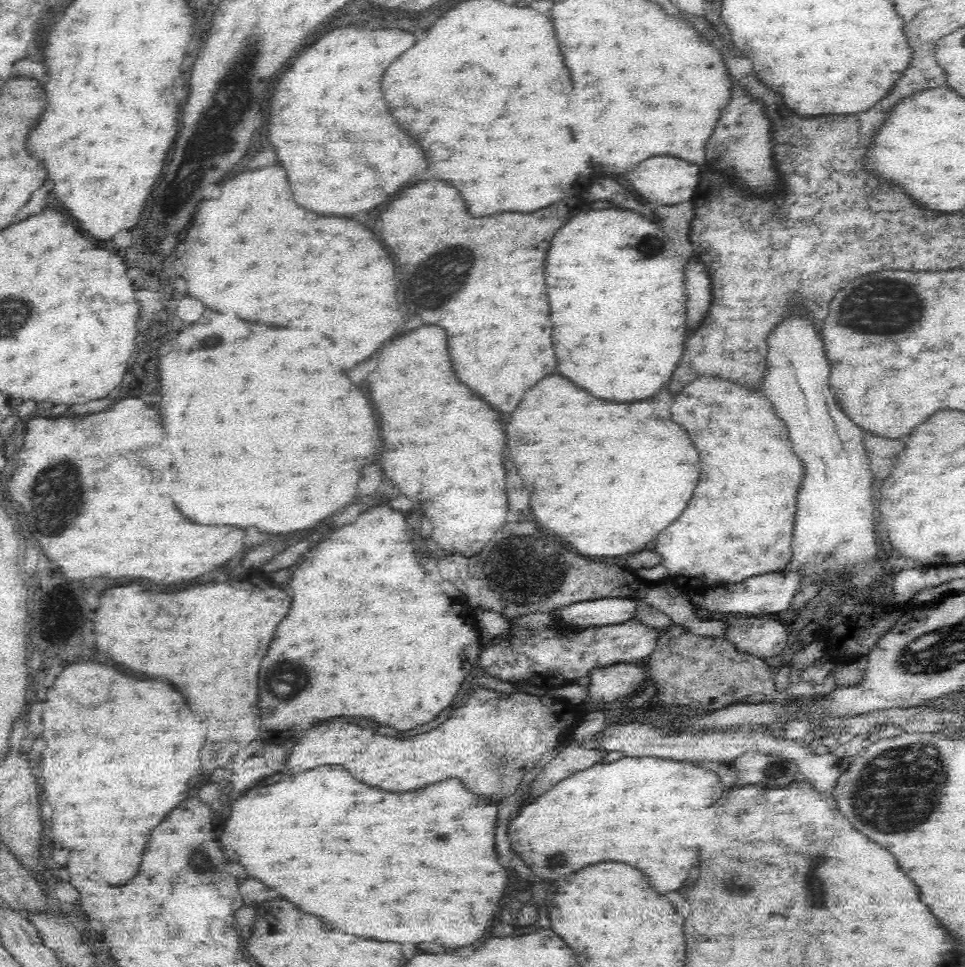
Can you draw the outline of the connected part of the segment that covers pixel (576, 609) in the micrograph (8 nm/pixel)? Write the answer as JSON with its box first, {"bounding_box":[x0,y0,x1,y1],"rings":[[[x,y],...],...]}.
{"bounding_box":[556,597,640,627],"rings":[[[602,597],[598,600],[575,602],[570,606],[556,609],[562,621],[570,627],[590,625],[622,624],[636,617],[640,600],[628,597]]]}

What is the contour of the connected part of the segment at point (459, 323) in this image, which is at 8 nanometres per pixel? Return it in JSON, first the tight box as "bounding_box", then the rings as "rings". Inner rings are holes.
{"bounding_box":[380,180,574,420],"rings":[[[440,180],[420,182],[418,186],[404,190],[400,198],[392,200],[388,210],[380,214],[384,244],[396,250],[396,258],[400,262],[404,260],[402,266],[408,264],[408,274],[412,272],[412,277],[406,276],[406,280],[410,280],[410,284],[406,284],[408,289],[399,289],[402,288],[400,284],[397,294],[401,296],[402,292],[408,292],[409,297],[415,296],[413,293],[416,292],[416,297],[410,302],[409,298],[408,302],[399,302],[400,310],[406,307],[410,316],[422,318],[422,324],[446,330],[448,356],[458,380],[480,396],[492,410],[500,412],[502,420],[514,412],[528,388],[556,370],[552,328],[548,328],[546,334],[546,318],[550,310],[544,284],[544,258],[554,232],[566,224],[570,216],[574,216],[574,212],[562,200],[532,214],[502,212],[486,218],[472,218],[466,216],[466,206],[458,192]]]}

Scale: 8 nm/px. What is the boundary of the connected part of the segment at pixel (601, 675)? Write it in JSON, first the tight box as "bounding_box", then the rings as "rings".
{"bounding_box":[585,664,644,711],"rings":[[[614,664],[608,668],[594,668],[590,672],[585,701],[589,711],[601,709],[611,702],[622,703],[643,688],[644,664]]]}

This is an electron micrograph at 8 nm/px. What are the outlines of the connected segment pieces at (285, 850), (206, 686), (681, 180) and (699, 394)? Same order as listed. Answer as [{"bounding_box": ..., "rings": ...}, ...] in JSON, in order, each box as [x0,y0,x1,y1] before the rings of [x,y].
[{"bounding_box":[220,766,506,948],"rings":[[[322,766],[310,772],[304,772],[300,776],[282,776],[271,785],[262,787],[254,785],[247,790],[248,792],[245,791],[231,803],[232,816],[226,822],[226,830],[220,836],[222,854],[230,858],[232,862],[242,864],[248,876],[262,880],[270,890],[276,890],[282,898],[288,898],[288,902],[298,906],[302,912],[318,916],[320,920],[324,920],[324,924],[328,924],[336,932],[340,930],[344,934],[354,934],[354,936],[362,936],[362,938],[370,938],[378,942],[398,942],[398,944],[436,942],[446,948],[462,948],[478,940],[486,930],[484,926],[490,926],[498,898],[502,896],[504,884],[506,884],[504,868],[498,864],[497,853],[494,852],[498,804],[491,804],[479,796],[474,796],[471,792],[464,790],[458,780],[446,780],[442,784],[432,784],[428,788],[406,792],[406,794],[388,794],[388,792],[382,794],[376,788],[366,788],[364,784],[354,782],[354,778],[350,778],[350,774],[342,766]]]},{"bounding_box":[96,582,290,770],"rings":[[[250,582],[240,586],[230,584],[206,584],[178,594],[154,594],[144,592],[140,586],[112,588],[102,594],[102,606],[96,610],[96,646],[98,650],[118,662],[120,666],[146,674],[150,678],[166,678],[176,684],[178,692],[186,698],[194,720],[210,722],[206,744],[200,754],[200,766],[210,770],[229,768],[234,765],[239,753],[259,738],[260,716],[258,716],[258,668],[262,656],[266,656],[272,642],[274,630],[290,608],[290,596],[278,588],[260,590]]]},{"bounding_box":[626,156,700,206],"rings":[[[652,156],[648,160],[644,160],[642,164],[636,166],[636,170],[626,174],[630,186],[648,202],[656,202],[662,206],[672,206],[684,202],[684,200],[692,200],[698,182],[700,182],[700,166],[686,162],[686,160],[678,160],[672,156]]]},{"bounding_box":[656,376,802,590],"rings":[[[702,376],[674,396],[670,412],[674,422],[686,428],[694,440],[702,474],[682,516],[656,538],[656,552],[666,558],[663,565],[668,569],[668,581],[684,590],[696,590],[782,570],[791,559],[794,496],[802,480],[802,462],[792,454],[786,426],[774,416],[770,402],[748,386]]]}]

